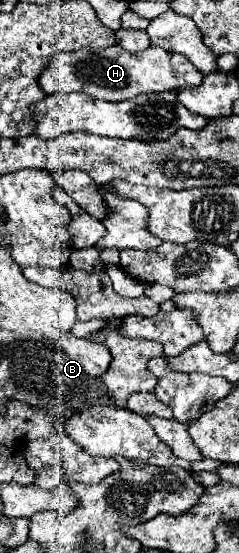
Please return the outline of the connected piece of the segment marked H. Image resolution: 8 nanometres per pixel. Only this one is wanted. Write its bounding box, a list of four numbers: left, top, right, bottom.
[38,45,203,101]

